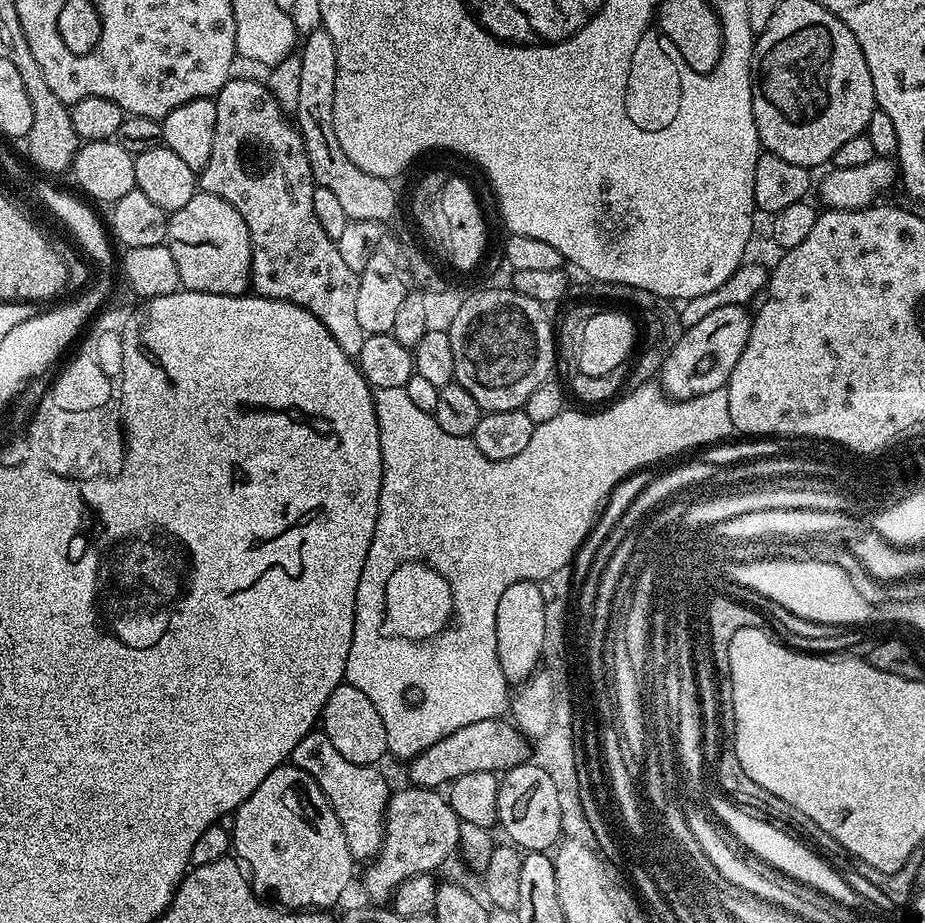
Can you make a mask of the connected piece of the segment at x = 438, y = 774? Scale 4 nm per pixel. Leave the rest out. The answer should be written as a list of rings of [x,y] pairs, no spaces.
[[[504,718],[483,720],[482,722],[470,722],[470,726],[462,726],[462,730],[454,730],[446,738],[442,738],[434,746],[430,746],[421,756],[411,761],[408,776],[413,785],[421,790],[436,790],[439,784],[451,785],[452,781],[462,778],[462,774],[474,774],[475,772],[494,772],[503,774],[509,768],[525,763],[530,756],[530,740],[515,724]]]

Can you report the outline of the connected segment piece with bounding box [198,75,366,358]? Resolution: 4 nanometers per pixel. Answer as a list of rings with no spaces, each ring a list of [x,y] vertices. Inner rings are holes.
[[[238,76],[229,78],[214,97],[217,118],[214,147],[210,149],[210,162],[206,162],[198,174],[199,191],[230,202],[230,206],[242,214],[242,222],[246,222],[252,243],[251,291],[257,296],[294,302],[310,310],[310,314],[314,314],[314,318],[330,330],[334,342],[342,346],[344,353],[356,358],[366,335],[358,322],[357,313],[360,273],[346,266],[342,254],[338,254],[335,240],[331,240],[326,230],[322,230],[314,214],[314,190],[317,185],[312,179],[300,129],[280,108],[267,83],[260,81],[259,84],[256,80]]]

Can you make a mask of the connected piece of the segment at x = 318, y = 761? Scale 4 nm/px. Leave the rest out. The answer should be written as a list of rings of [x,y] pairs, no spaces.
[[[323,730],[308,732],[306,738],[294,746],[290,760],[322,786],[334,814],[338,814],[338,822],[342,822],[342,834],[346,834],[346,846],[350,846],[353,861],[375,857],[384,840],[384,807],[390,795],[388,780],[379,772],[381,769],[370,764],[346,762],[346,758],[334,750],[334,742],[330,742]]]

